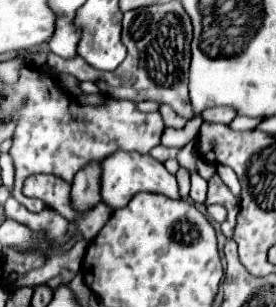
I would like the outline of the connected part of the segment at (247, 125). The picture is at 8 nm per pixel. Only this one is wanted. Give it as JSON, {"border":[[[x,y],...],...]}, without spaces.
{"border":[[[236,117],[234,121],[232,121],[232,129],[234,131],[252,131],[252,129],[256,129],[258,125],[260,125],[260,117],[256,117],[256,119],[252,119],[252,117]]]}

